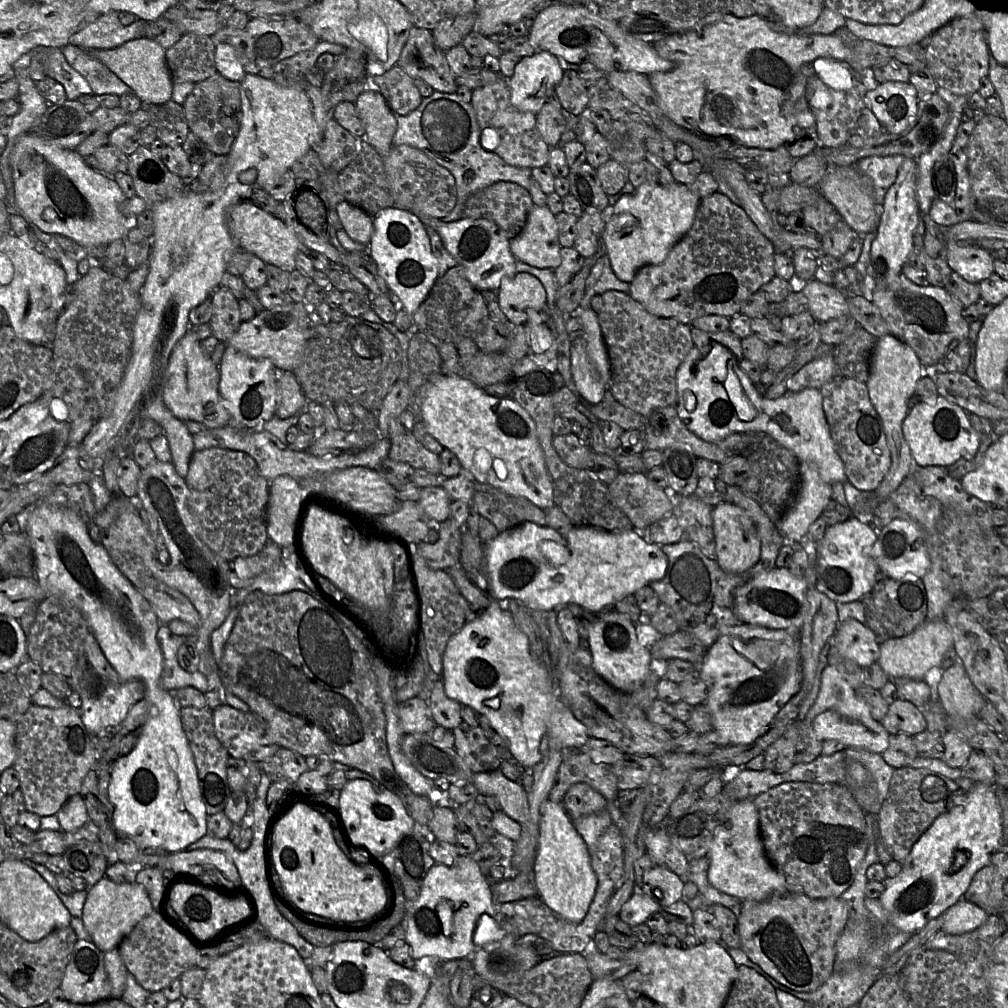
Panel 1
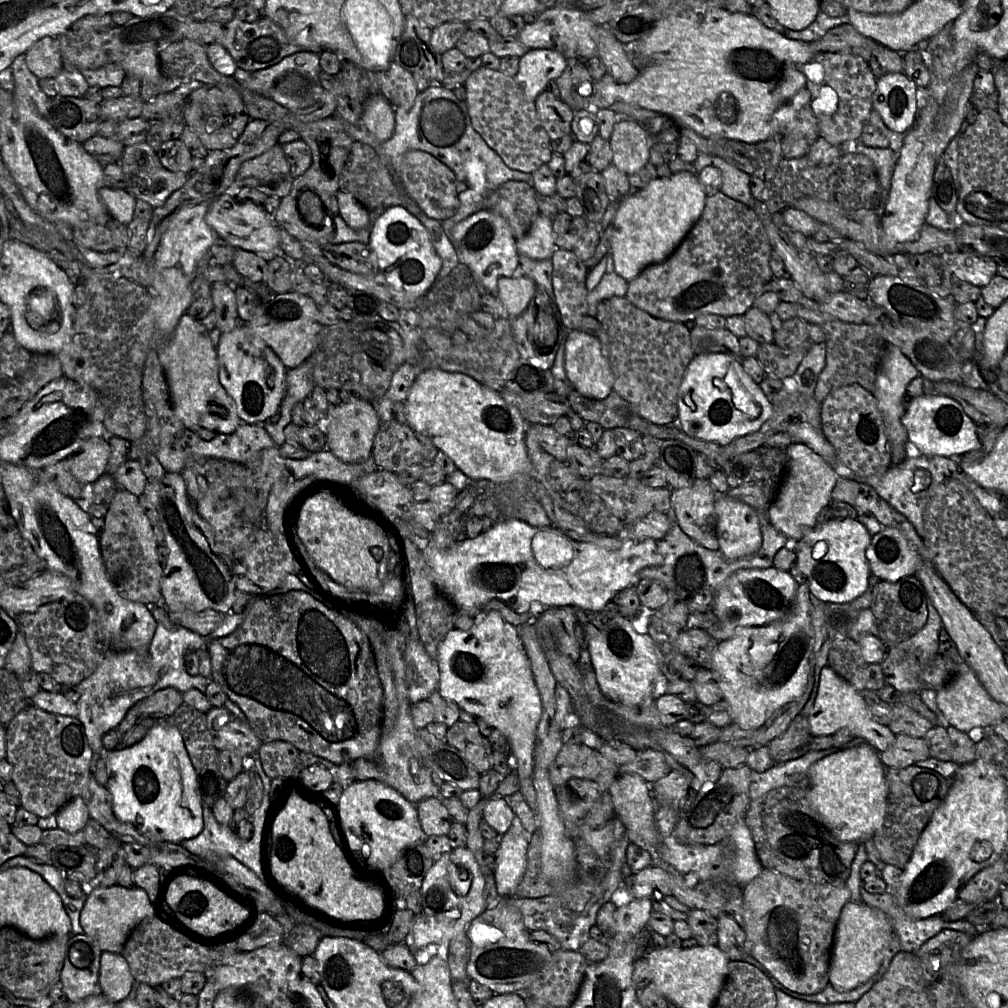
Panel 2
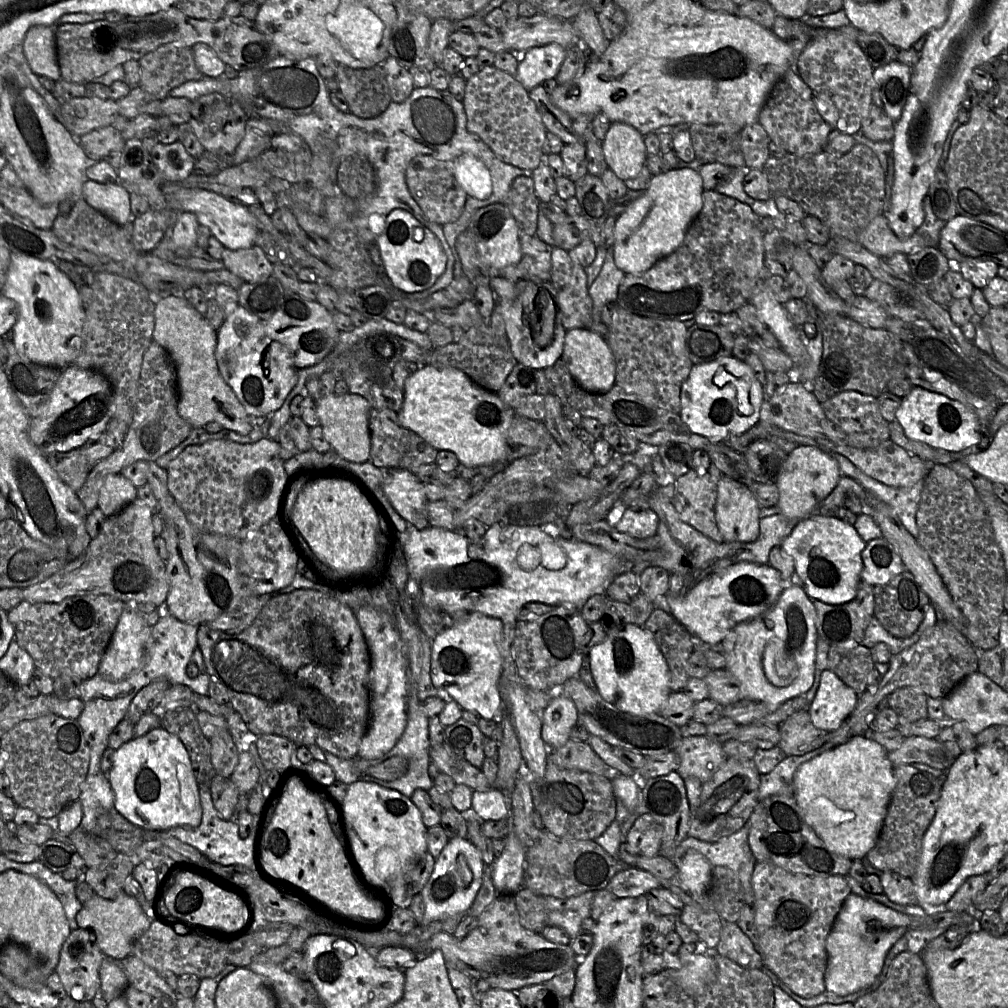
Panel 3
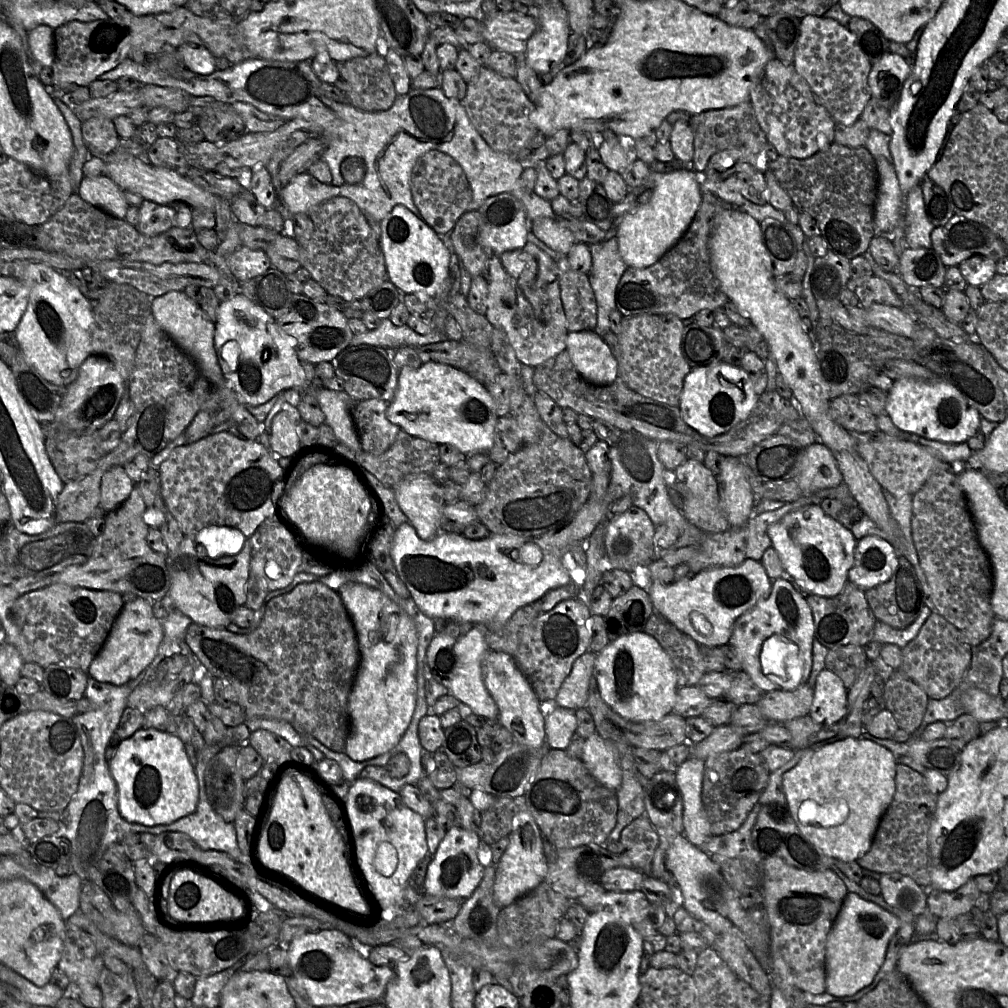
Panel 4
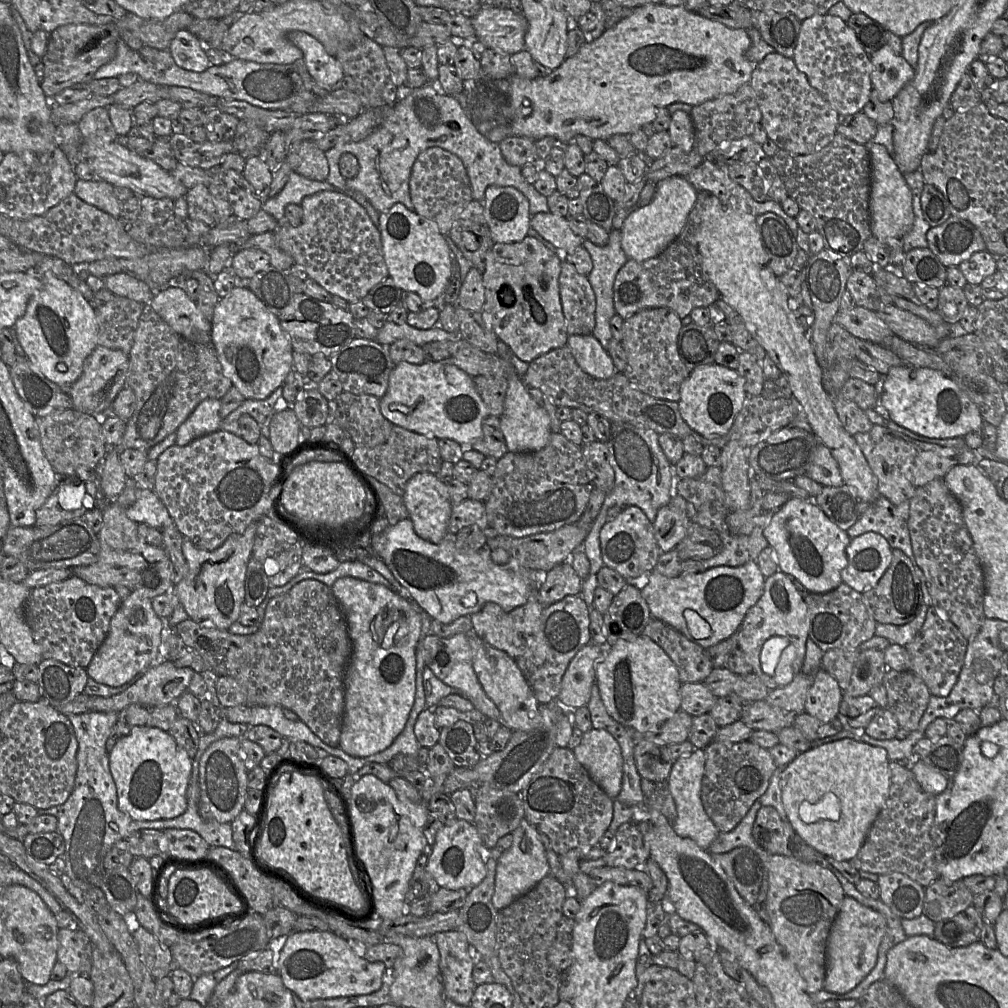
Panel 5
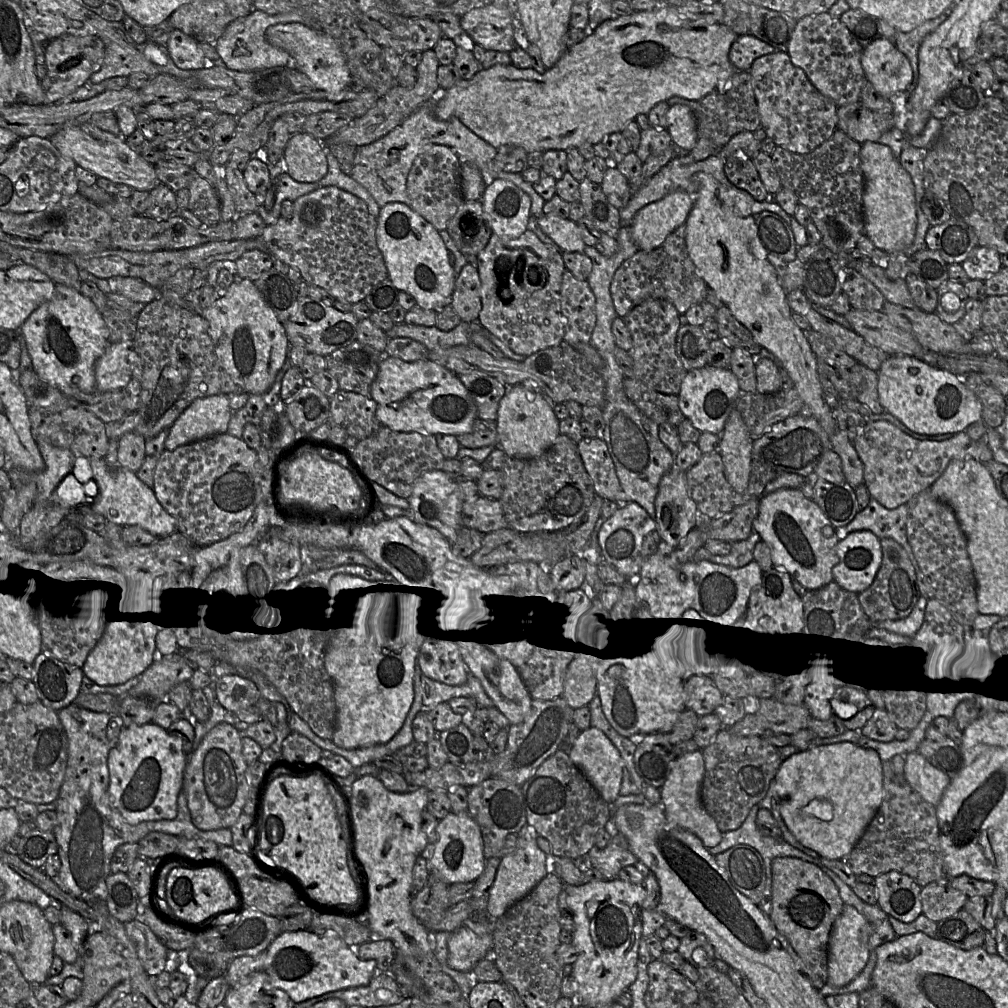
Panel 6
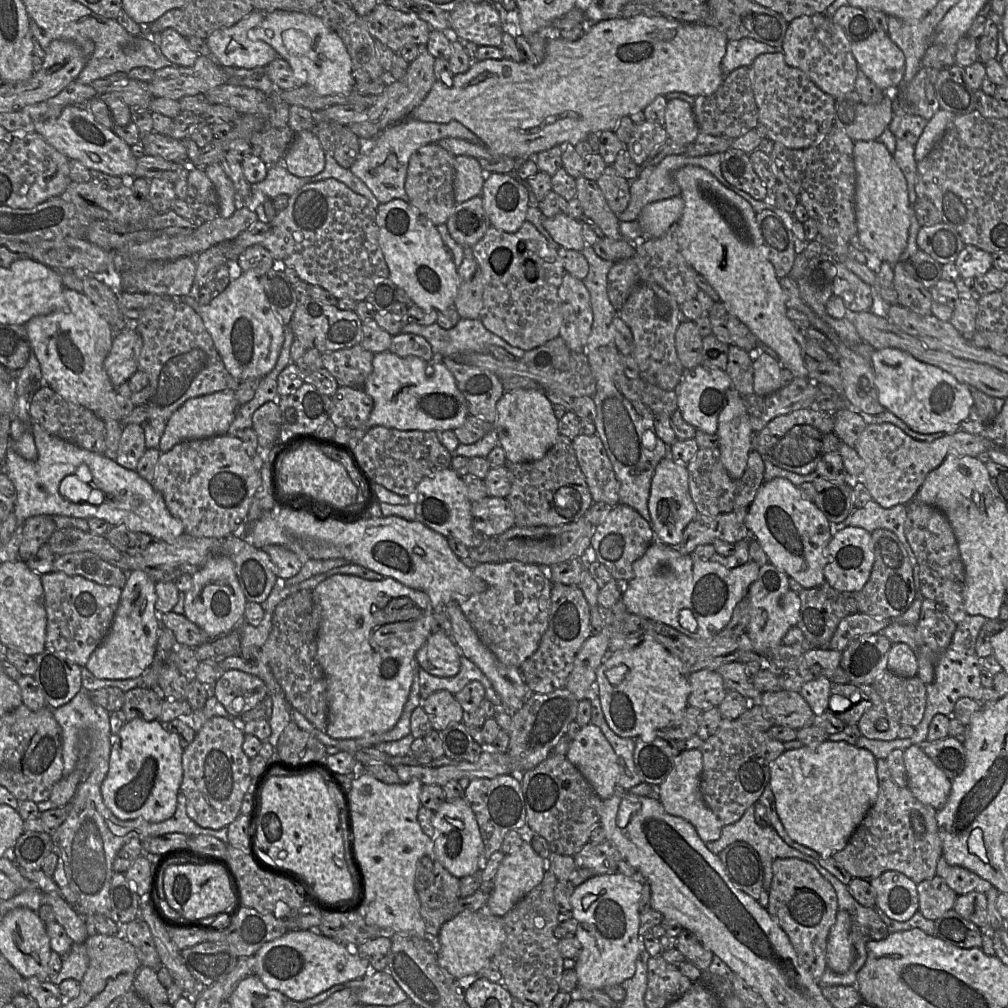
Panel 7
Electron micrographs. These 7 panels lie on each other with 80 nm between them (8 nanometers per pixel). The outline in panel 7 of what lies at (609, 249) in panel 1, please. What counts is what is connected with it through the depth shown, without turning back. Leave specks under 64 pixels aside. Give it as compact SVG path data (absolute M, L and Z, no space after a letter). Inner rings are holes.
M674 196L643 207L637 220L642 230L643 239L663 236L674 223L679 221L684 205L681 196Z

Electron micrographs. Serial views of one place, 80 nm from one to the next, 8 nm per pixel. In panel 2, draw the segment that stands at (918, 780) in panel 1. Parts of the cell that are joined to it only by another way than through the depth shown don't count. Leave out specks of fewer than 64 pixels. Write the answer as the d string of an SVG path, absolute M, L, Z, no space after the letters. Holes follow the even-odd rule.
M915 765L903 769L886 768L886 779L889 787L886 815L883 825L874 834L873 841L886 865L903 870L921 833L946 798L953 779L946 779L933 770Z

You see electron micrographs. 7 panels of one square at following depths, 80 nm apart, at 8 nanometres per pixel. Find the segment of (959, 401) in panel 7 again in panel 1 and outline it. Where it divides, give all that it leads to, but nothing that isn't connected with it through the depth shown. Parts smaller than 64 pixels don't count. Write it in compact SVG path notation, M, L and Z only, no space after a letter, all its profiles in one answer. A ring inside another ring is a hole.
M940 395L933 402L921 402L910 408L903 420L902 431L911 450L913 462L919 466L948 467L961 459L971 459L976 455L982 437L972 426L965 410Z

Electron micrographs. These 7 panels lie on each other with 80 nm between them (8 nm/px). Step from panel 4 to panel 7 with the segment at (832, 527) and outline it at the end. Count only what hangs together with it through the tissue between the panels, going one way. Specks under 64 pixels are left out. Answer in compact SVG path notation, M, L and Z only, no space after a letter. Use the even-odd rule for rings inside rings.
M777 477L763 482L748 506L745 525L750 536L761 544L769 562L784 571L789 578L797 580L804 589L825 582L826 548L832 538L830 522L813 502L802 495L800 488L788 479Z

